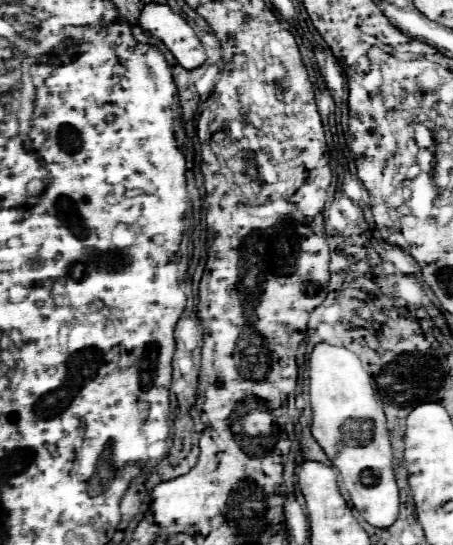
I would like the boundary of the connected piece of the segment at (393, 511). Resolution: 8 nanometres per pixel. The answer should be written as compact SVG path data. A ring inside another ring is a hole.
M319 343L309 357L309 381L313 409L311 433L315 441L321 445L331 465L339 469L361 517L373 527L391 527L399 517L399 489L395 483L389 429L383 405L359 357L345 347Z

